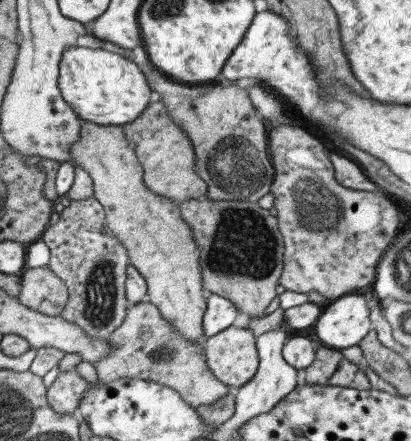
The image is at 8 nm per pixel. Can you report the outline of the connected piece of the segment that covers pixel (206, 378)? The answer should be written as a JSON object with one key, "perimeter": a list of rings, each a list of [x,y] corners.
{"perimeter":[[[139,302],[126,311],[123,323],[108,337],[112,354],[94,363],[98,383],[122,377],[155,381],[178,391],[191,407],[211,405],[229,392],[207,367],[202,344],[186,340],[151,302]]]}

